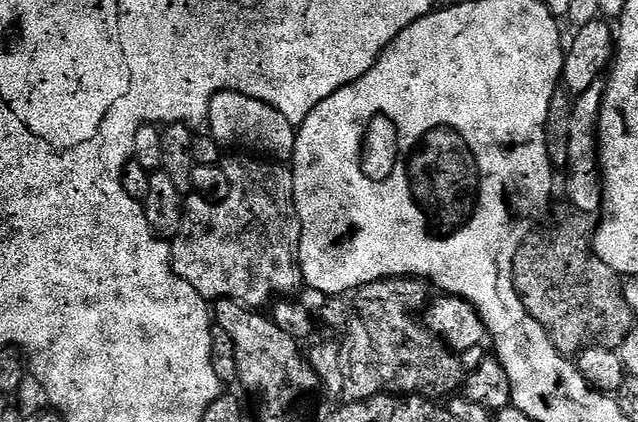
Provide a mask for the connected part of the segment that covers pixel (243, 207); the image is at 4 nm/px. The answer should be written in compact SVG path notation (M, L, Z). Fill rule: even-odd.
M245 152L234 154L237 154L234 158L226 157L223 162L223 169L229 181L229 194L227 197L214 202L200 196L189 196L184 199L185 215L183 216L183 224L179 228L179 232L171 240L173 270L179 277L185 278L187 284L191 284L191 288L195 288L195 292L202 294L206 300L226 298L232 302L238 302L240 306L246 308L265 308L278 296L293 296L295 295L293 293L299 288L302 289L303 286L301 268L297 265L299 223L297 220L297 209L293 207L293 172L288 165L282 164L277 160L266 160L261 156L250 156Z

